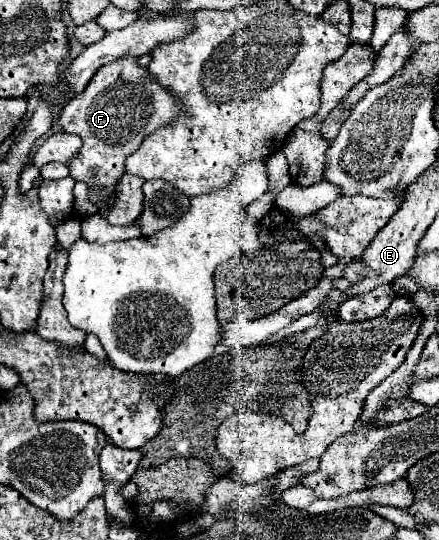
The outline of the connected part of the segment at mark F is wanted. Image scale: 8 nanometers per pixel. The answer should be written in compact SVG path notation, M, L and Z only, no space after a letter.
M131 56L101 66L87 88L59 112L59 126L63 132L77 134L83 140L79 152L69 160L69 172L77 182L105 192L107 206L99 210L103 216L117 202L117 184L125 174L125 160L129 154L137 152L145 136L171 124L179 114L181 104L171 96L171 90L157 84L149 68L141 66L139 60Z

